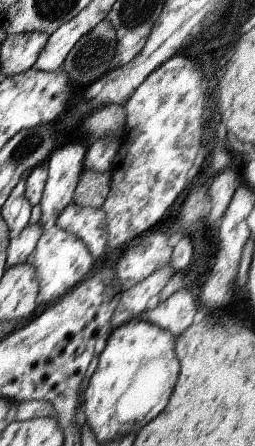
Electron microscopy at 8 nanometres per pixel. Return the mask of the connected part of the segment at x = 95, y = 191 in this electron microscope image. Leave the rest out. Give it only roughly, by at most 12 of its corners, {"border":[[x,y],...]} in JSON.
{"border":[[110,170],[84,171],[73,195],[81,207],[102,208]]}

